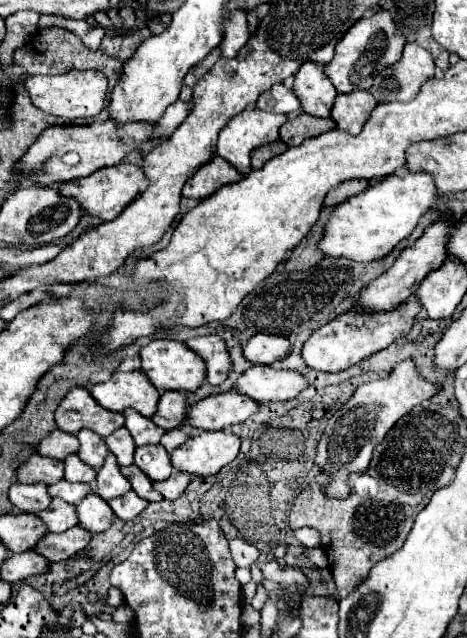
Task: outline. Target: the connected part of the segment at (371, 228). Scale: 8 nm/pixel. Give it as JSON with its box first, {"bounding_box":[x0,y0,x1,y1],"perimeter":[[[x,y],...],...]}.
{"bounding_box":[318,173,438,261],"perimeter":[[[408,173],[404,177],[388,175],[332,211],[318,249],[332,257],[342,255],[356,261],[380,259],[414,231],[420,217],[434,205],[436,193],[438,189],[430,173]]]}

